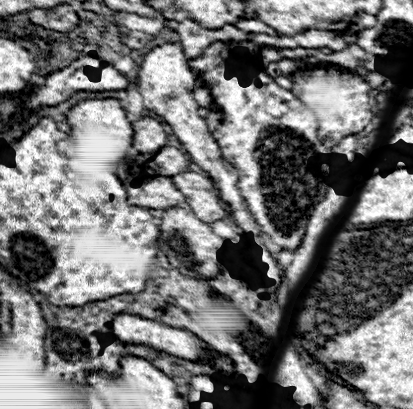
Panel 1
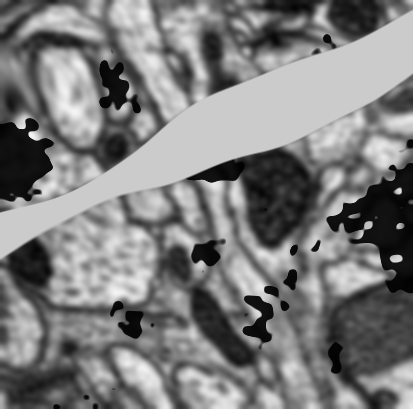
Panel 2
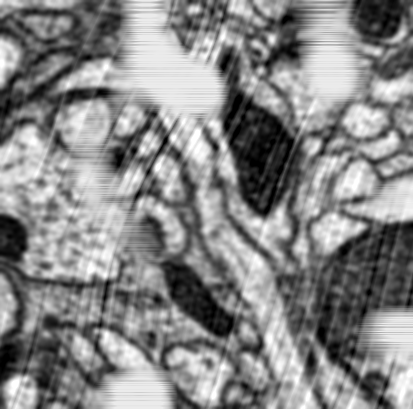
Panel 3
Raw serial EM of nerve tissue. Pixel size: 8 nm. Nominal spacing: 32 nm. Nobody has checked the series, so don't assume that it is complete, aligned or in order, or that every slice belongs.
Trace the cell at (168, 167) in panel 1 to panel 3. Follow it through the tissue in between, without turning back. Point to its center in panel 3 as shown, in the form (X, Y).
(146, 142)

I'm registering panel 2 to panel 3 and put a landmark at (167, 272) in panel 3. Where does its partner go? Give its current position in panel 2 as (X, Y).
(192, 295)

